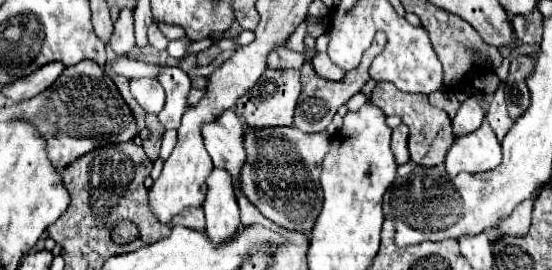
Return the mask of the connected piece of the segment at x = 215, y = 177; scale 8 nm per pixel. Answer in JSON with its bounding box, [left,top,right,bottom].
[204,169,240,241]

